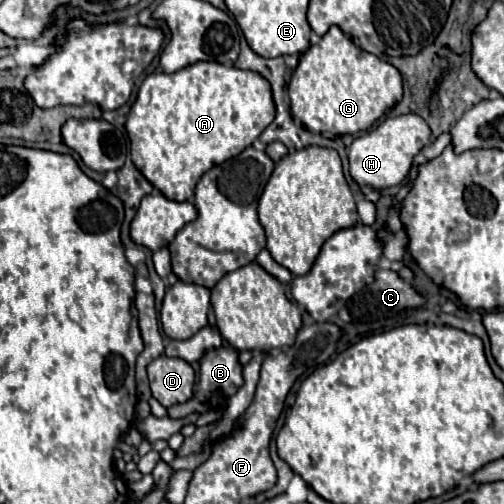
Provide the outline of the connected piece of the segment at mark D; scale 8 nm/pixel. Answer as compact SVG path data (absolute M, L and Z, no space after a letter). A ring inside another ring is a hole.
M159 356L149 364L147 372L153 398L157 398L165 408L191 398L195 372L185 360Z

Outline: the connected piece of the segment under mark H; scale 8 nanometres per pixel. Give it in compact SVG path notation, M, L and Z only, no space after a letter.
M413 112L383 120L375 130L371 130L371 132L353 140L353 144L349 148L351 178L361 188L371 186L375 190L391 188L391 186L401 184L409 174L413 156L429 142L429 138L431 138L429 126L425 124L425 120L421 120L421 116L417 116Z

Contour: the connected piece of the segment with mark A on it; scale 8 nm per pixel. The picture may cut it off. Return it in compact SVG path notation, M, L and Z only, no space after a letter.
M197 62L175 74L149 74L139 86L137 100L125 122L125 130L131 140L131 160L137 170L157 190L161 190L163 196L175 202L191 202L193 188L201 174L249 148L253 140L259 138L259 134L273 122L273 108L271 86L257 72L227 68L219 62Z

